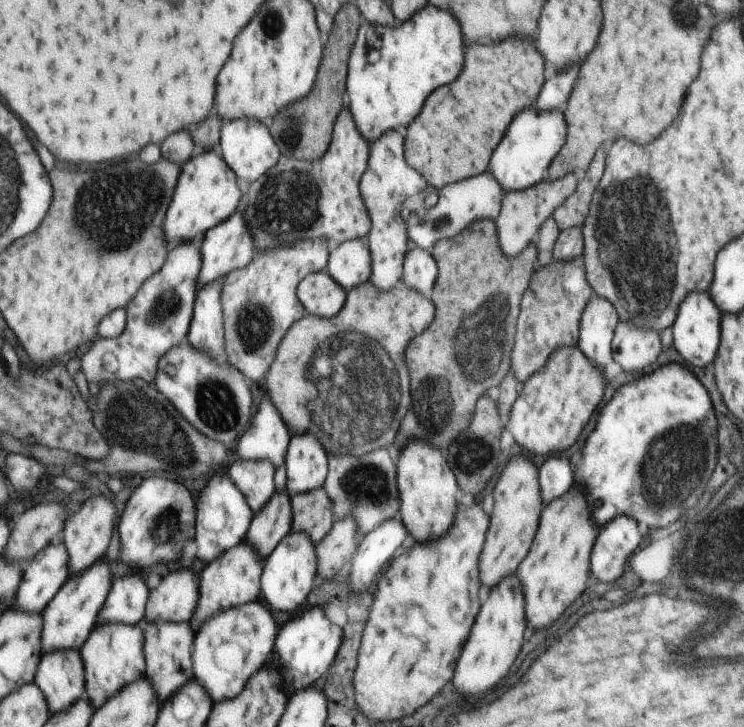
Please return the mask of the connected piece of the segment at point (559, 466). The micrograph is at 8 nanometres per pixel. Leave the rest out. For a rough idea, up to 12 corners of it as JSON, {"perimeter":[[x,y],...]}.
{"perimeter":[[547,457],[539,468],[543,502],[571,488],[565,458]]}

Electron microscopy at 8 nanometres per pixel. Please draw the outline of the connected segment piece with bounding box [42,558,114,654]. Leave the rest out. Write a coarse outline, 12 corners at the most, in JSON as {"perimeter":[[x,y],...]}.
{"perimeter":[[103,558],[43,612],[43,654],[81,650],[114,587]]}

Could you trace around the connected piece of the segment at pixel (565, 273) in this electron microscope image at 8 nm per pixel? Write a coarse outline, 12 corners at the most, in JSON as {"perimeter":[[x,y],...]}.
{"perimeter":[[582,256],[540,266],[511,349],[524,383],[576,346],[594,290]]}

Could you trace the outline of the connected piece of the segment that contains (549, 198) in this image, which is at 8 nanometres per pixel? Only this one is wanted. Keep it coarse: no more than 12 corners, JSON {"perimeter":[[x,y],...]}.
{"perimeter":[[569,172],[506,191],[494,218],[503,254],[534,243],[576,186]]}

